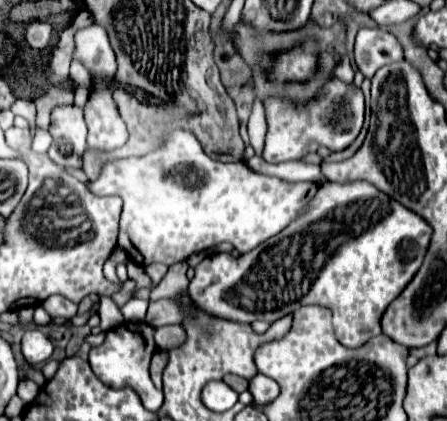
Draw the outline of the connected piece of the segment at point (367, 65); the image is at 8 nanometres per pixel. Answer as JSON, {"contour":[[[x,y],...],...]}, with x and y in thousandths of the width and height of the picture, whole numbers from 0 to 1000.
{"contour":[[[808,69],[794,97],[794,150],[817,183],[834,183],[843,164],[902,140],[893,93],[857,69]]]}

